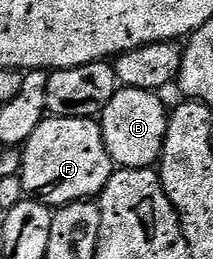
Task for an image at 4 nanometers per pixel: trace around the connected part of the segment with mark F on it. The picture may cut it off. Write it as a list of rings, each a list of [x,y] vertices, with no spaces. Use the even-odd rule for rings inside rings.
[[[46,116],[31,131],[31,139],[25,141],[20,154],[19,176],[26,194],[50,207],[96,198],[115,168],[103,143],[101,126],[91,117]]]

